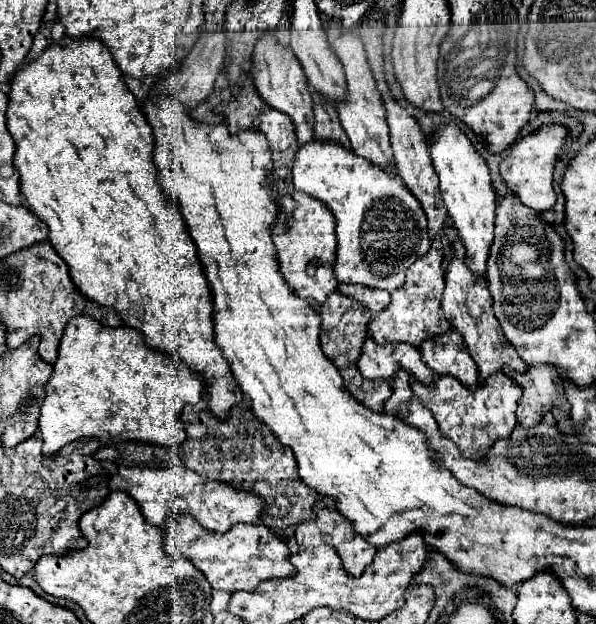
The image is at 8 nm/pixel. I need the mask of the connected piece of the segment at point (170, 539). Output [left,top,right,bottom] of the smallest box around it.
[164,518,296,590]

